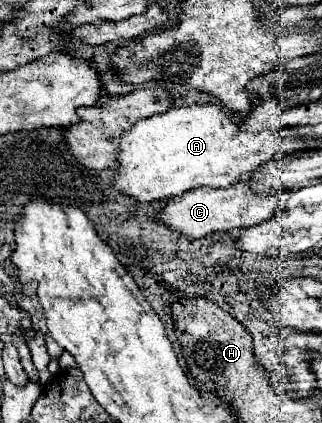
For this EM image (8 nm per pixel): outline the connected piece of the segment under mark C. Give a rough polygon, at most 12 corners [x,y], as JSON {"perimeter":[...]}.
{"perimeter":[[196,188],[160,218],[200,238],[272,218],[290,190]]}

